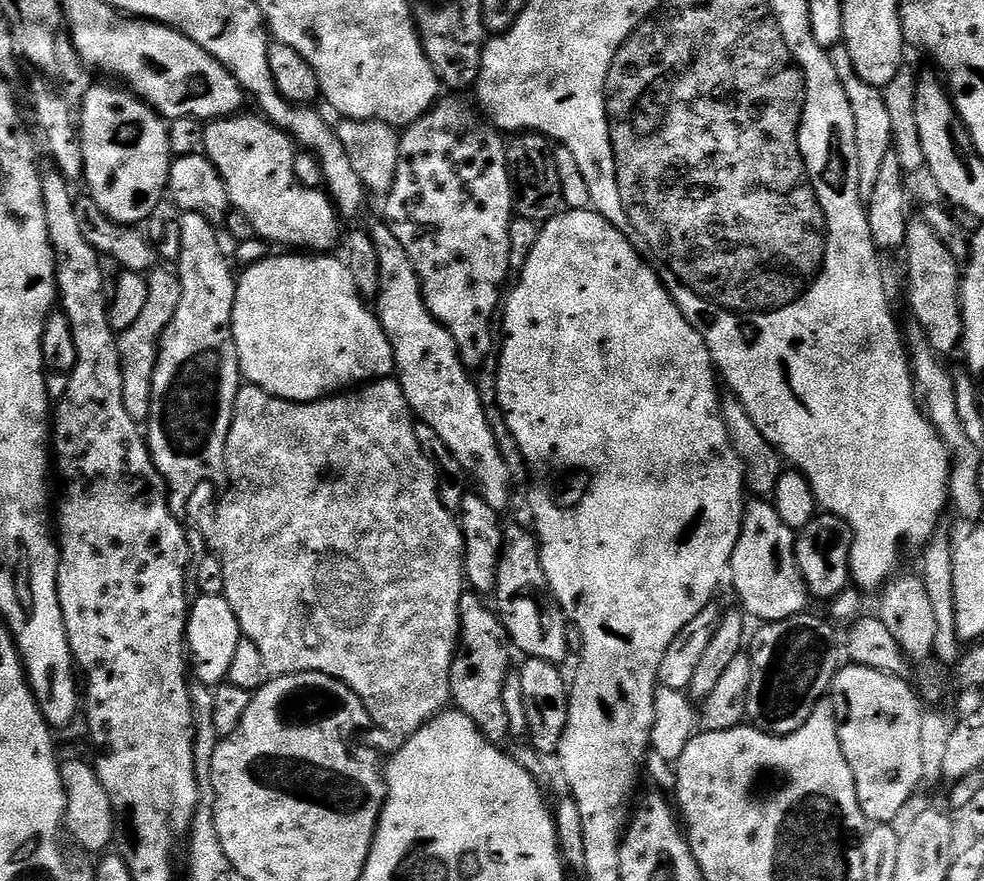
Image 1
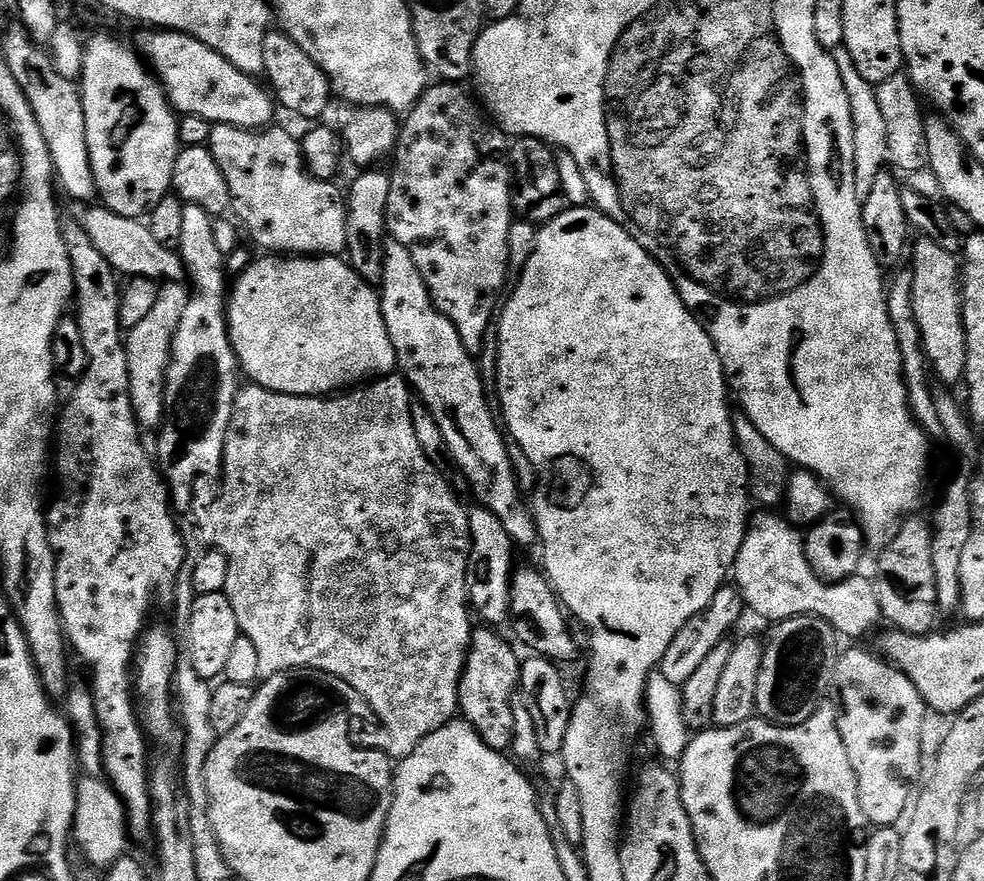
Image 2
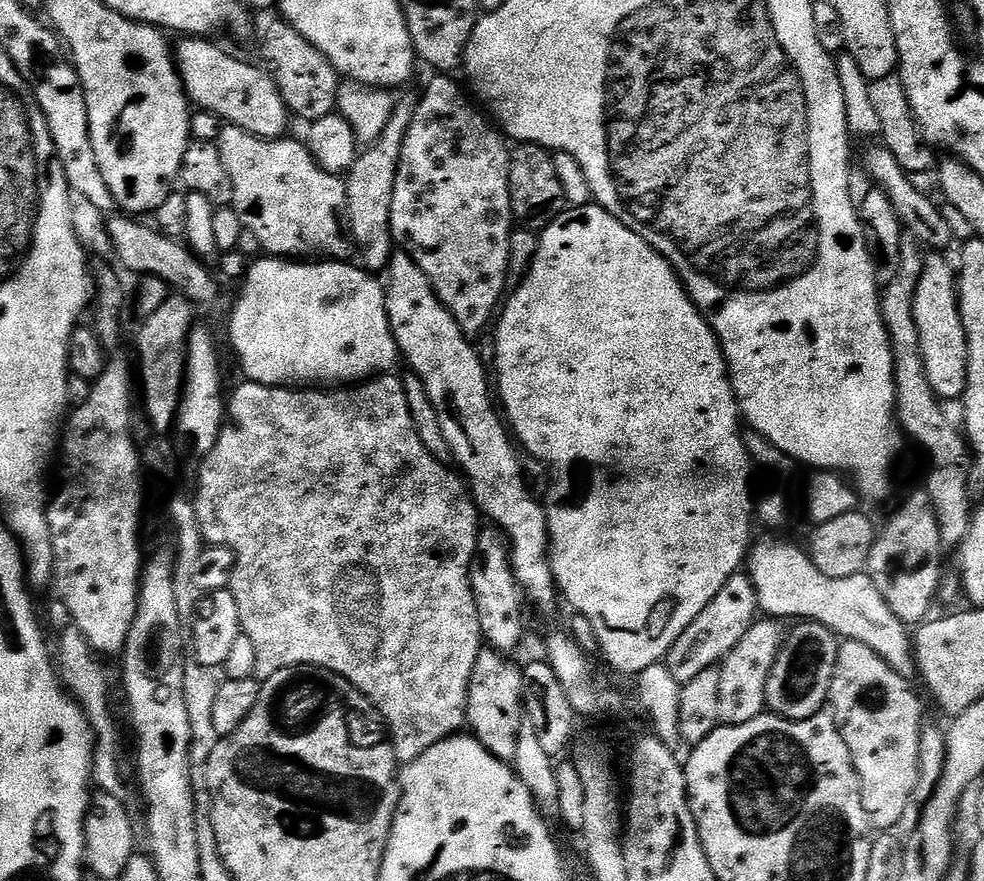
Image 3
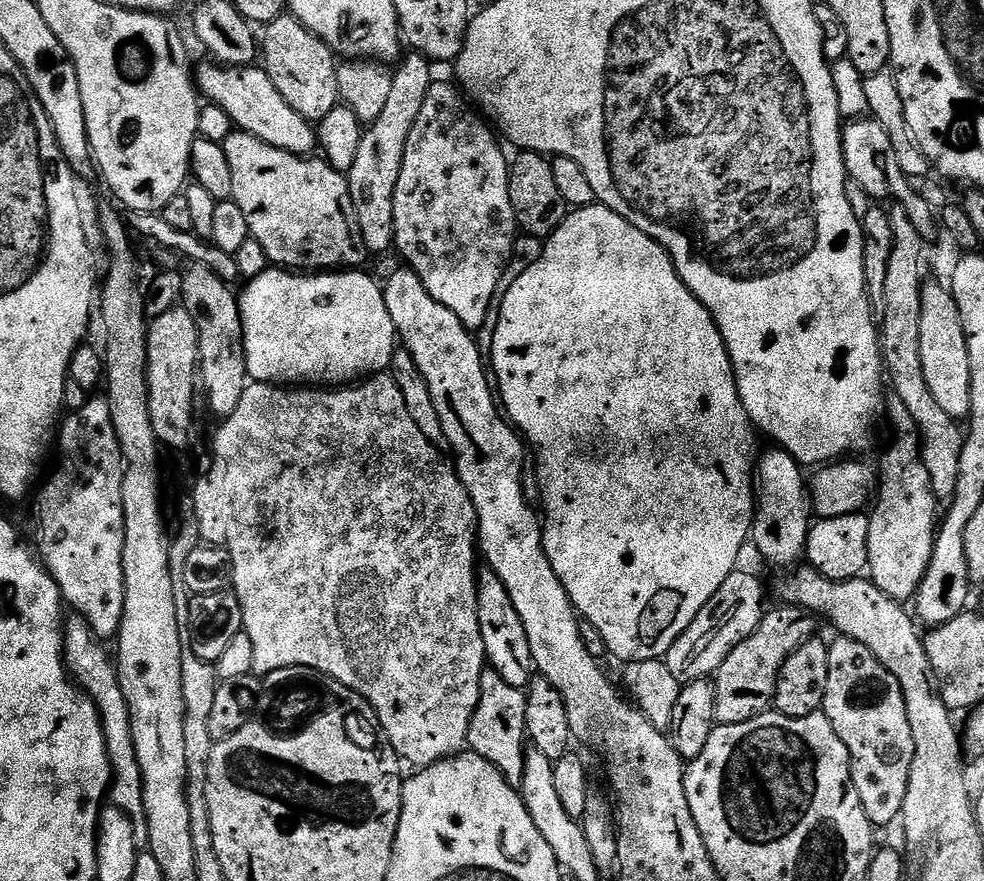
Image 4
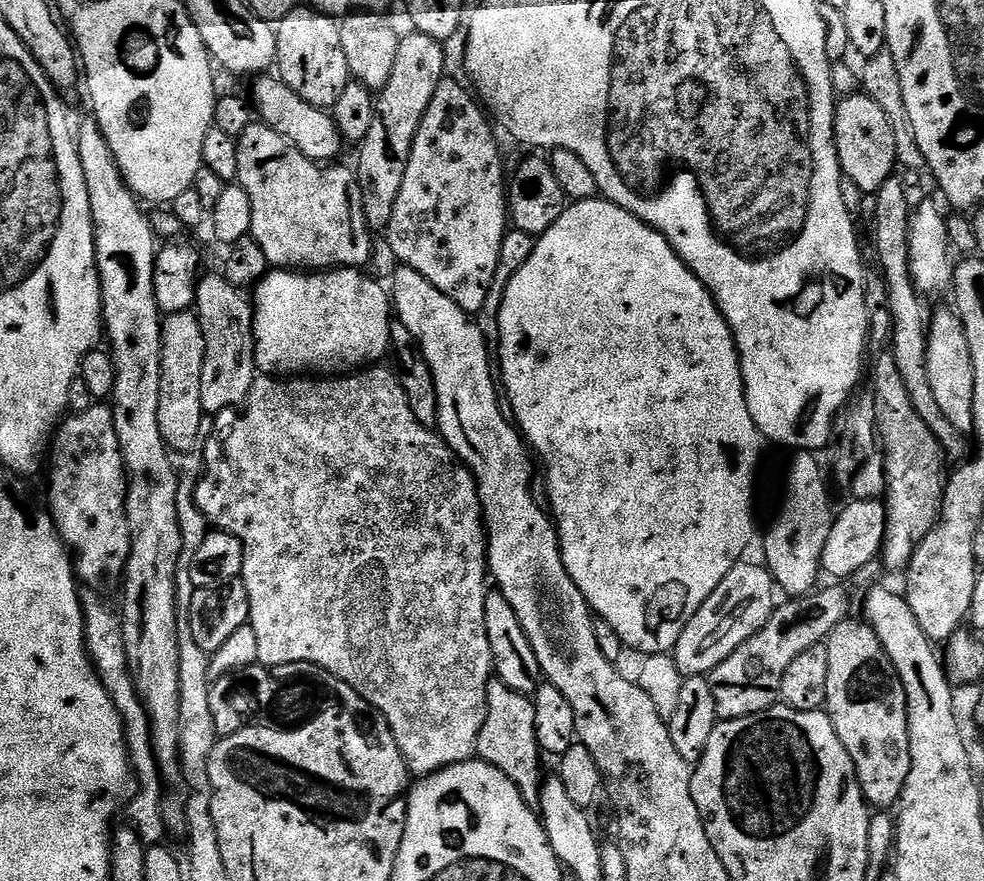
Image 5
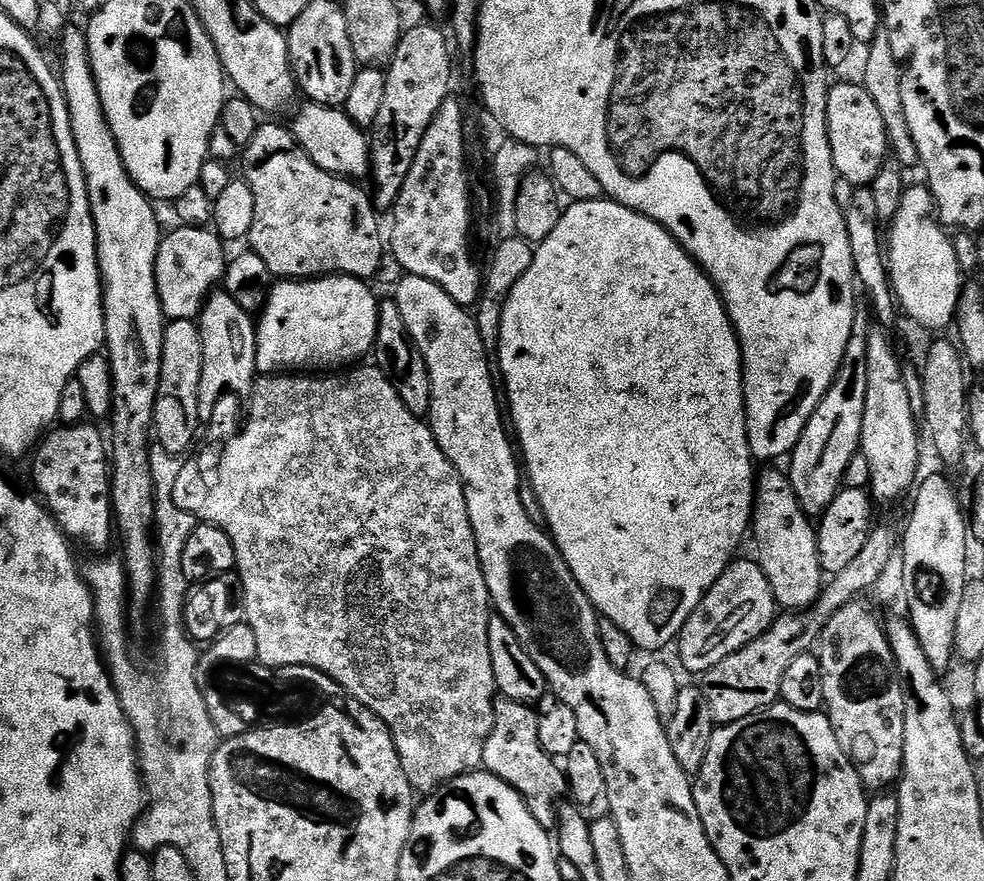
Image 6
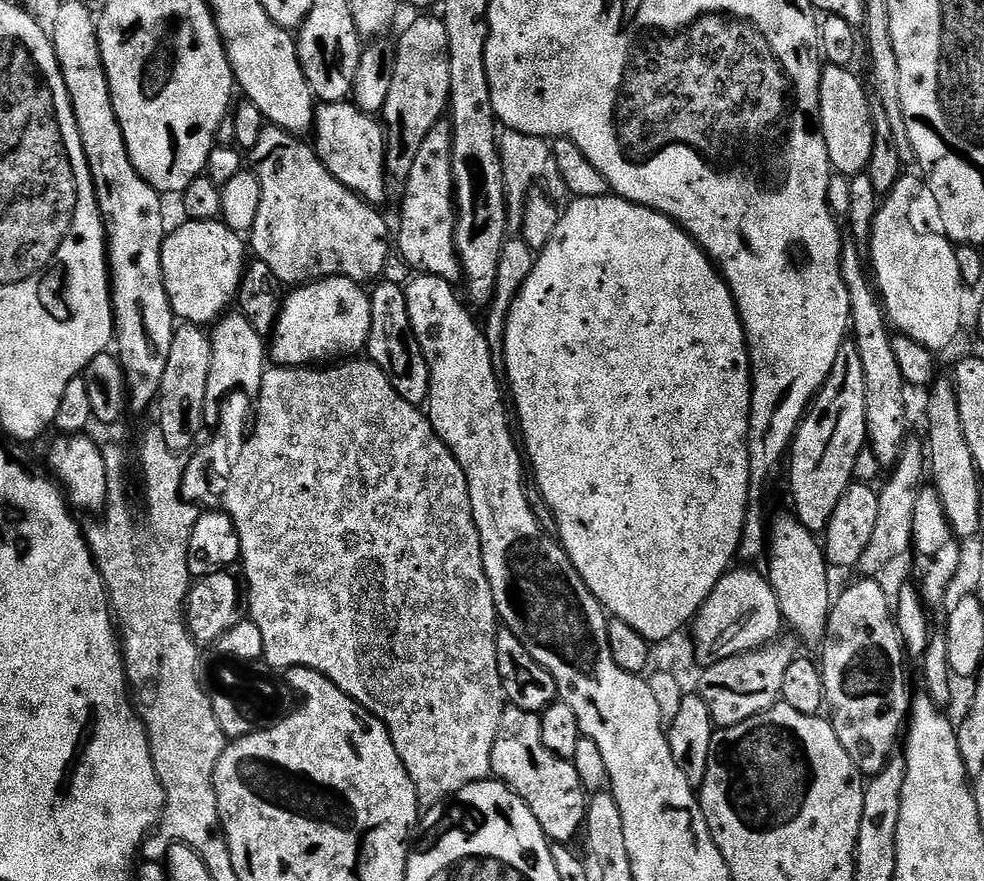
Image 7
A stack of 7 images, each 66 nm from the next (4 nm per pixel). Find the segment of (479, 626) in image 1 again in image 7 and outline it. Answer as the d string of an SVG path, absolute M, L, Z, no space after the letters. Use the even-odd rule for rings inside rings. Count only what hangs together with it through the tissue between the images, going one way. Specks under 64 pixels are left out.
M511 706L505 707L502 726L498 726L498 738L494 738L494 750L490 754L490 762L492 776L505 784L514 794L518 794L518 798L522 798L526 806L530 806L530 814L538 818L538 826L542 826L549 841L571 845L572 839L575 836L577 839L581 835L586 811L586 793L582 786L582 778L578 778L578 770L574 770L572 761L558 758L550 754L550 750L546 750L546 742L542 742L542 726L537 713Z

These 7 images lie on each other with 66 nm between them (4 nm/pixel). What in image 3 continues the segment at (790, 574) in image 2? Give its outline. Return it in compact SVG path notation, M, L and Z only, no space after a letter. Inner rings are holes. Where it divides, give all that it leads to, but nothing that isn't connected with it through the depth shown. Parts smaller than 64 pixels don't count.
M768 534L765 540L757 539L751 545L750 551L746 557L746 574L752 579L752 585L756 591L756 603L759 611L768 618L779 618L787 622L811 622L821 624L835 632L837 637L844 640L853 640L862 642L874 650L890 665L892 669L905 678L912 678L917 675L916 656L913 652L913 633L909 625L899 620L898 615L890 610L886 604L886 599L878 592L871 577L868 574L851 576L850 578L826 578L814 566L811 556L803 547L791 544L788 540L775 540L775 535Z

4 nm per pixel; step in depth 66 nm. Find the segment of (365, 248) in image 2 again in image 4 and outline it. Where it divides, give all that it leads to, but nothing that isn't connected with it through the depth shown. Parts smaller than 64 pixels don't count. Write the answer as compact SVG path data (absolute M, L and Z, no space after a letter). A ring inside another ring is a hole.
M412 50L395 65L390 86L390 99L386 102L382 114L365 127L362 142L358 142L358 155L354 158L354 166L347 172L350 198L354 214L358 214L358 230L362 230L362 242L366 242L369 253L392 252L394 238L394 190L398 186L398 174L402 174L402 158L406 158L406 142L410 139L410 130L414 127L414 118L422 110L422 102L426 102L430 86L434 82L433 65L427 56Z

